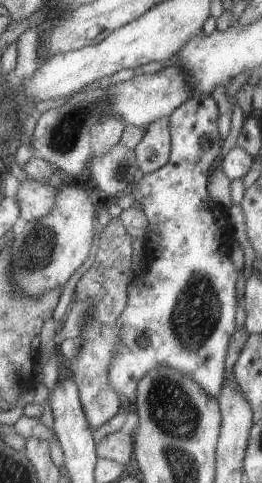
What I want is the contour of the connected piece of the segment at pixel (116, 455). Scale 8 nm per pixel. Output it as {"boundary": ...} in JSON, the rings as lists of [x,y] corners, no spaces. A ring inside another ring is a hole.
{"boundary":[[[121,430],[109,431],[95,444],[95,454],[98,458],[106,458],[120,465],[126,465],[133,460],[133,438]]]}

